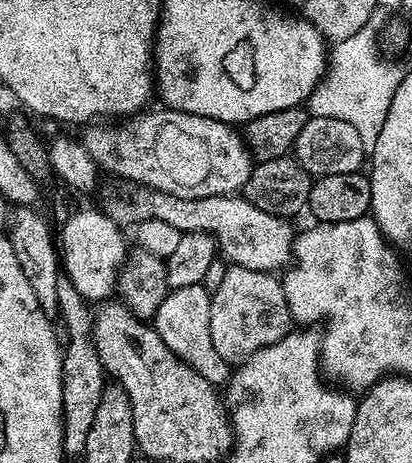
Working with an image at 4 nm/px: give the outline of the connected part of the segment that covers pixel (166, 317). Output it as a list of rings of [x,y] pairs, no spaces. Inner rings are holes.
[[[201,283],[177,288],[164,298],[153,319],[153,327],[177,358],[181,358],[211,385],[223,388],[228,385],[232,367],[226,363],[211,340],[211,293]]]

